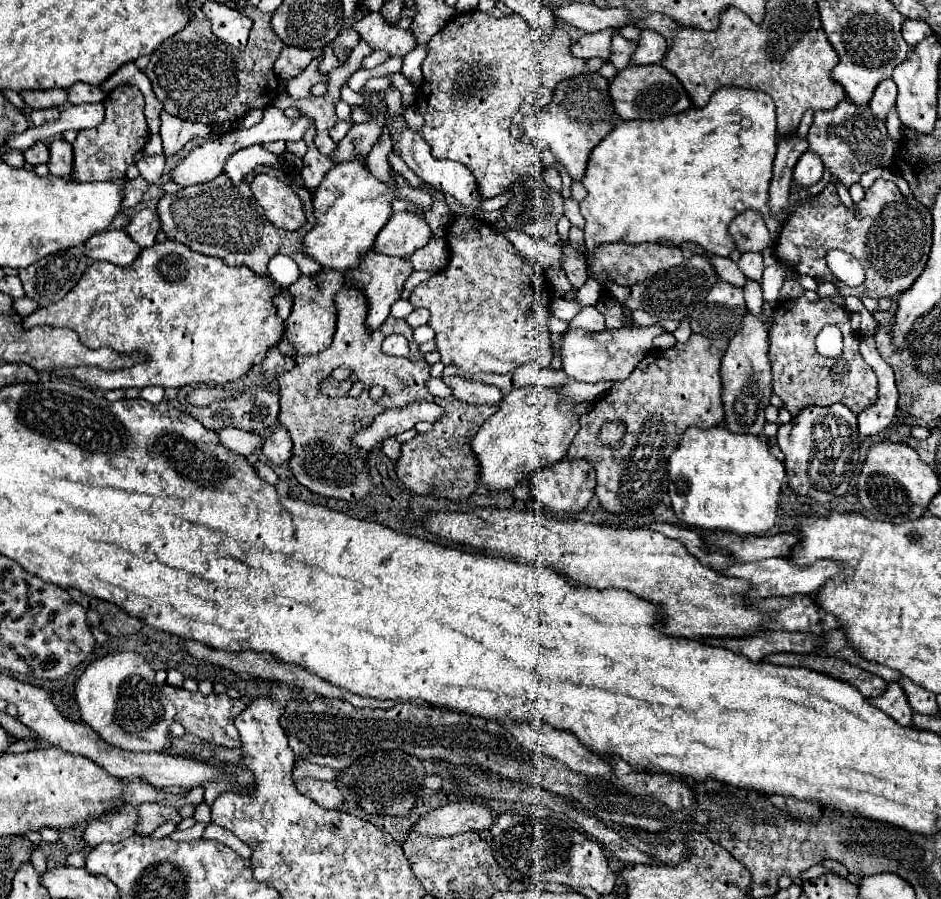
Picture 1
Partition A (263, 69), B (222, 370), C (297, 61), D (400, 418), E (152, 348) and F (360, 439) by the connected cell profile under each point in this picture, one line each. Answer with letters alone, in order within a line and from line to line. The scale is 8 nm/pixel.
A
B E
C
D F

